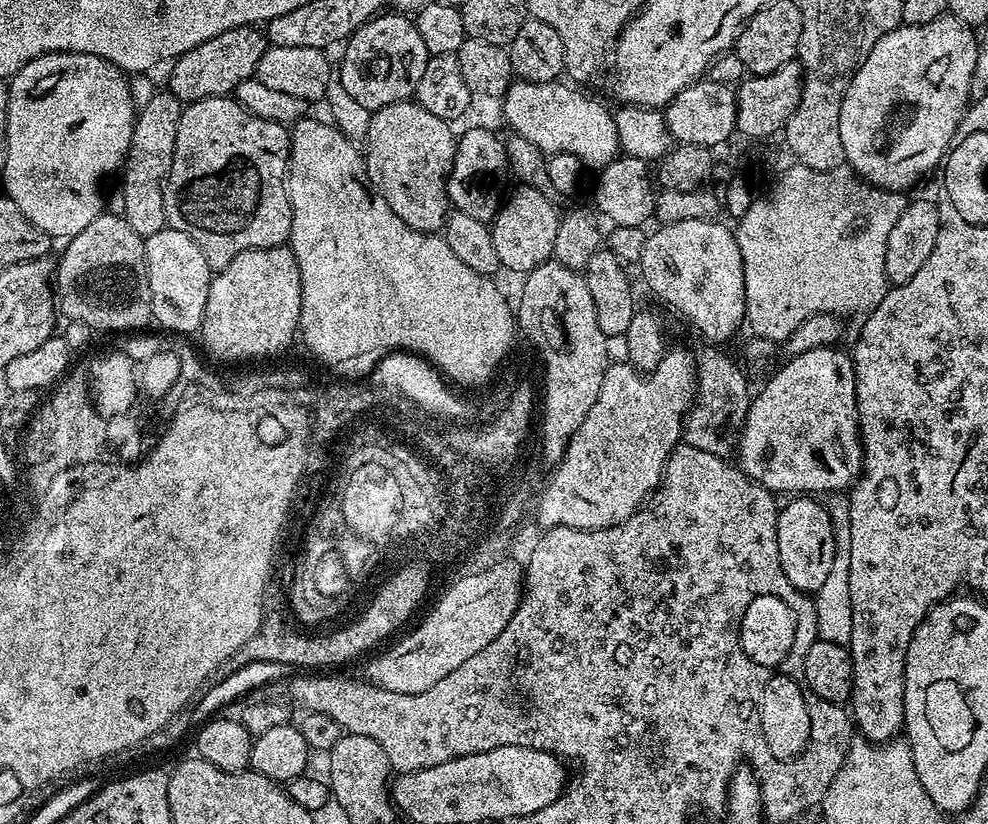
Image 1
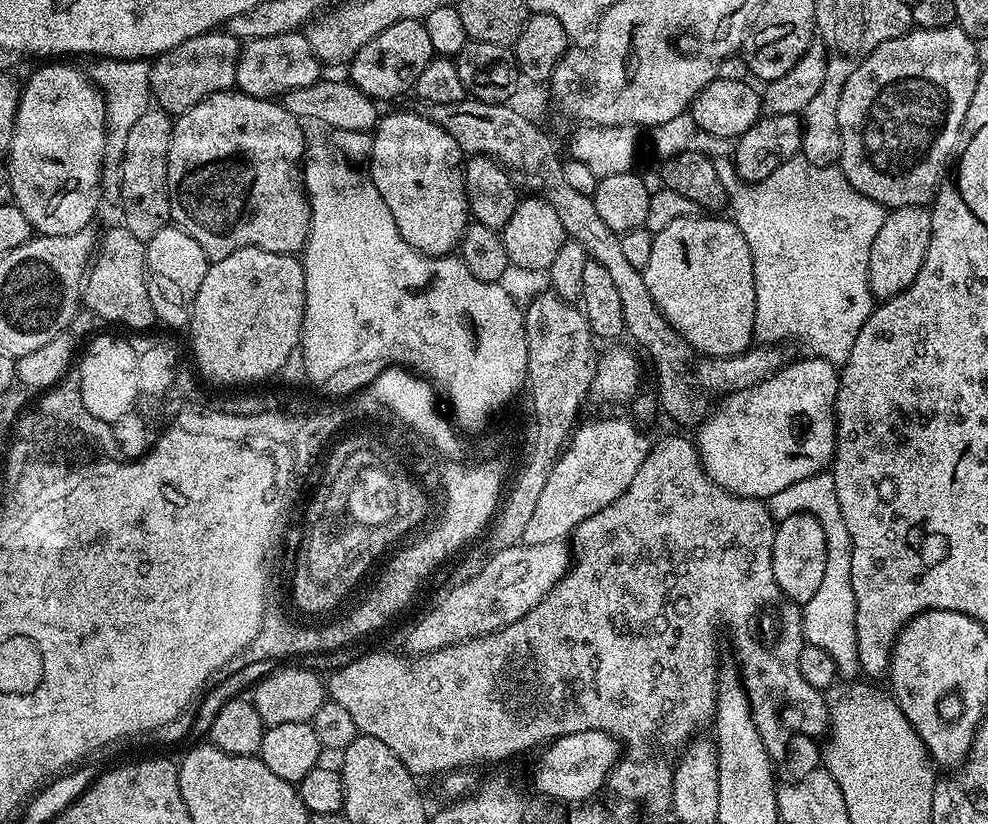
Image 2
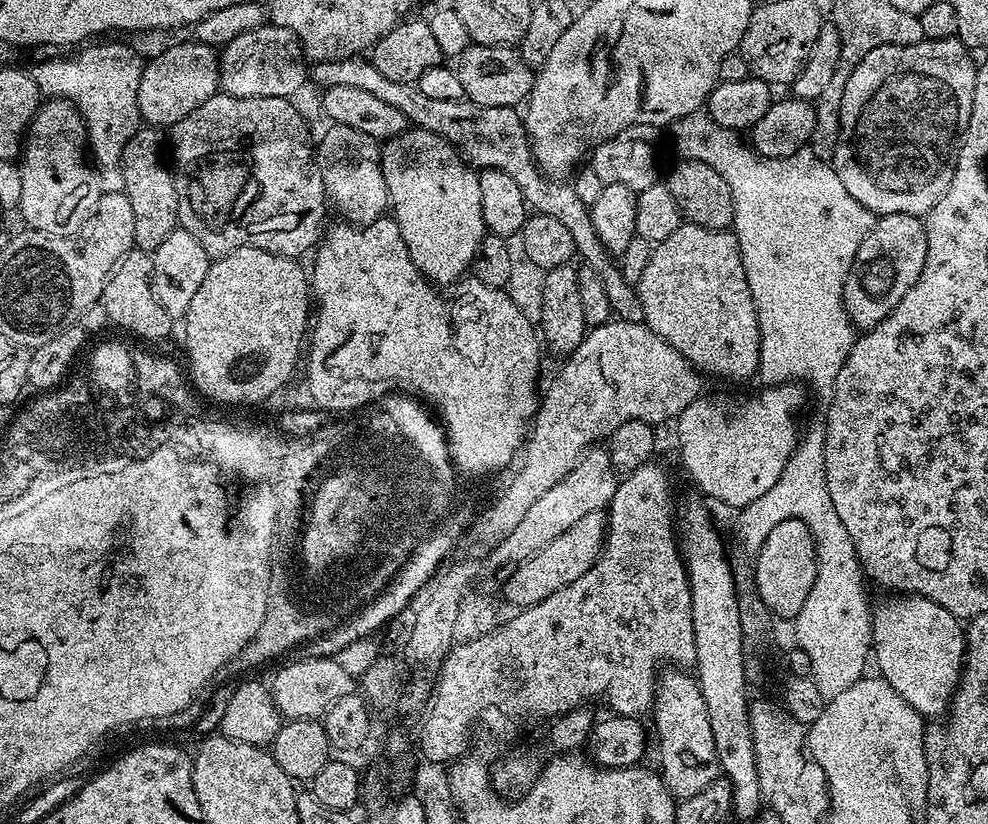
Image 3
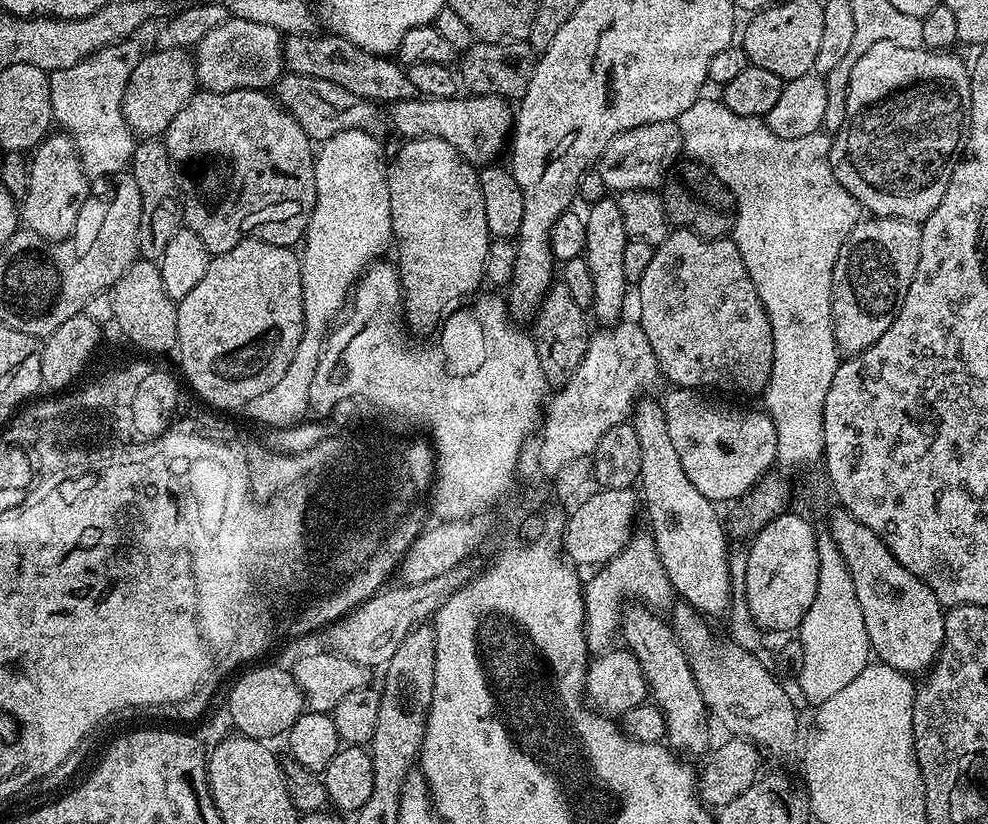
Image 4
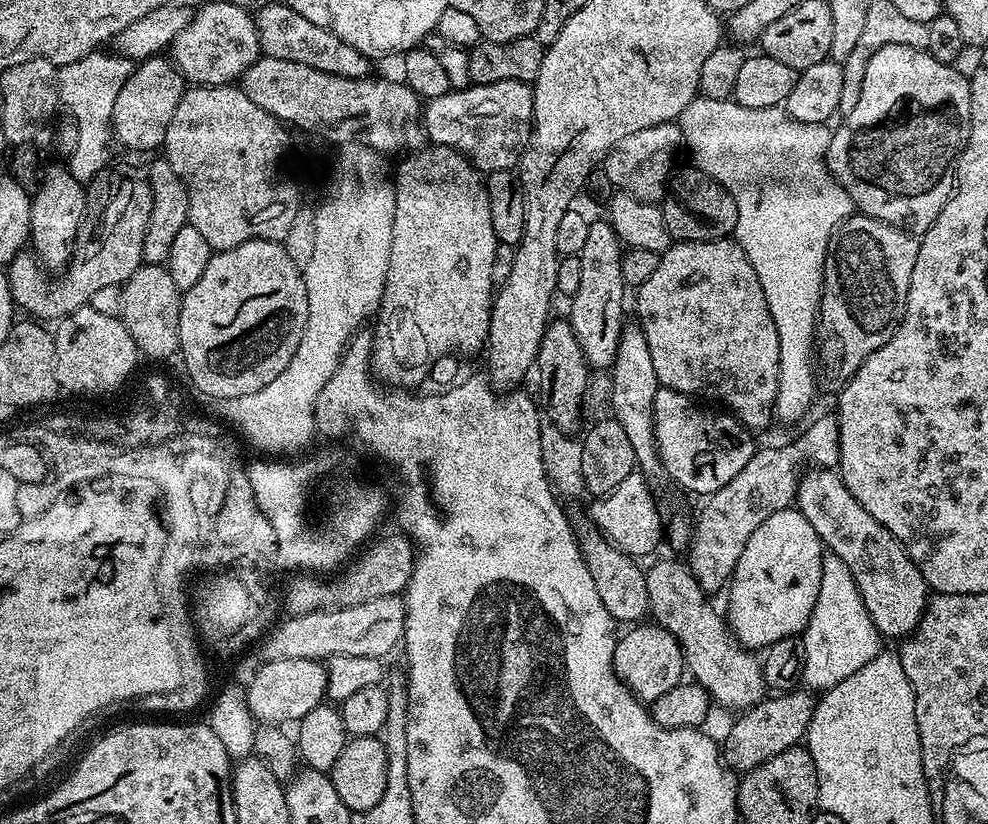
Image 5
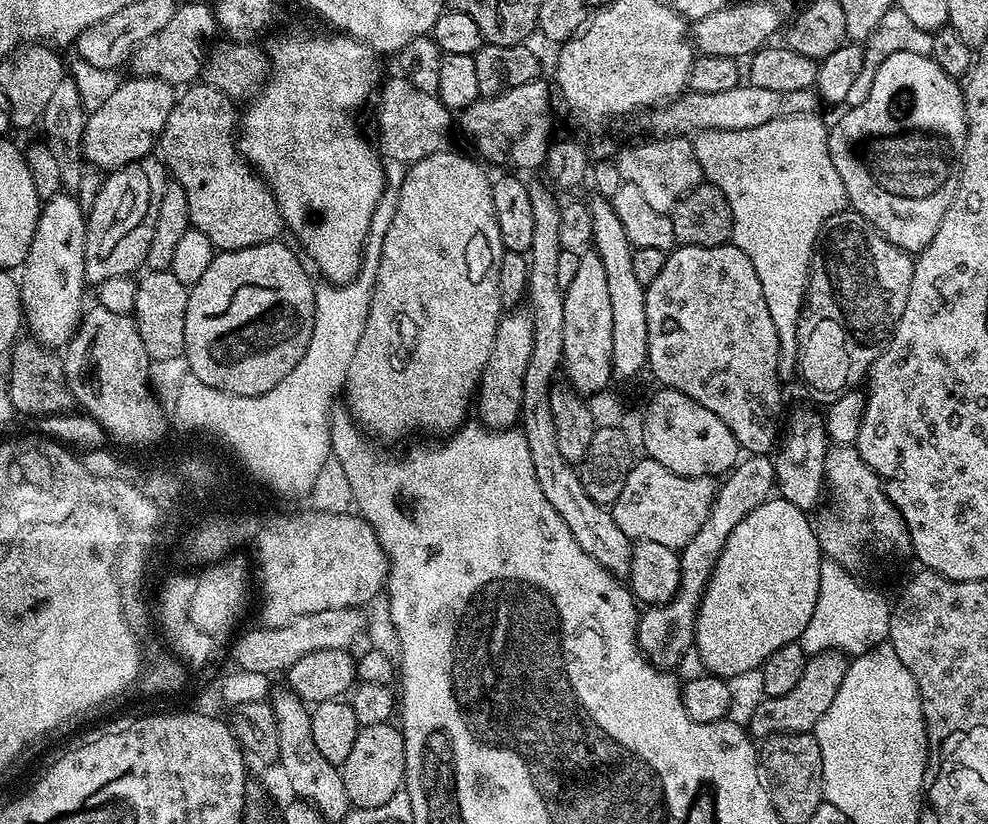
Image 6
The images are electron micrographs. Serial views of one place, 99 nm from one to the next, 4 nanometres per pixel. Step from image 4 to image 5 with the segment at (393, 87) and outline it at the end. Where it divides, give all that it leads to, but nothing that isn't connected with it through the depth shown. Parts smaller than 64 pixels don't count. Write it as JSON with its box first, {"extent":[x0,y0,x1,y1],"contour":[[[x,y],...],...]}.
{"extent":[255,2,369,80],"contour":[[[282,2],[276,4],[261,3],[255,9],[256,29],[260,32],[260,50],[270,58],[286,58],[286,62],[298,62],[302,66],[310,66],[314,70],[322,70],[326,74],[334,74],[351,80],[362,80],[369,75],[369,57],[363,56],[350,42],[342,42],[338,34],[330,34],[330,30],[322,30],[322,26],[314,26],[302,18],[290,6]]]}

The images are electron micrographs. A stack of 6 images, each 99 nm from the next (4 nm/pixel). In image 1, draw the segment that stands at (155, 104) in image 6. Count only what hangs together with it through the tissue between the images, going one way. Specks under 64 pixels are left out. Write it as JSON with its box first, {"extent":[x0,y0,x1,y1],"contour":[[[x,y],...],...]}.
{"extent":[167,24,269,102],"contour":[[[247,24],[226,30],[226,34],[218,34],[218,38],[210,38],[210,42],[202,42],[202,46],[194,46],[194,50],[186,50],[186,54],[171,61],[167,91],[174,93],[181,102],[235,93],[241,82],[255,77],[258,62],[269,47],[265,33],[259,27]]]}

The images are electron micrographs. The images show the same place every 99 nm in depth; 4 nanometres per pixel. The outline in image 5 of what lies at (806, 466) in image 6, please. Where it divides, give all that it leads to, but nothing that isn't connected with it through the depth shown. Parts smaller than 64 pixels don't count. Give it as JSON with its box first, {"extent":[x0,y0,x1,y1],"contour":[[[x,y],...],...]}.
{"extent":[795,471,930,637],"contour":[[[809,471],[796,491],[795,503],[810,526],[814,526],[825,549],[850,566],[850,574],[854,574],[854,582],[881,637],[911,636],[919,628],[924,609],[928,607],[930,584],[908,556],[908,549],[846,490],[839,471]]]}

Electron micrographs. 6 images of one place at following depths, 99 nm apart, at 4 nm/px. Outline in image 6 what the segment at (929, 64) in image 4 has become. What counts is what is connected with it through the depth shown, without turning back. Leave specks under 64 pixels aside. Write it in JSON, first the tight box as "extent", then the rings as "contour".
{"extent":[828,52,968,254],"contour":[[[899,52],[890,54],[870,86],[870,98],[862,106],[844,113],[828,130],[830,162],[842,178],[851,211],[865,216],[894,246],[909,254],[919,254],[938,234],[942,218],[958,190],[960,159],[968,137],[968,119],[964,113],[964,90],[957,77],[946,74],[931,56]]]}

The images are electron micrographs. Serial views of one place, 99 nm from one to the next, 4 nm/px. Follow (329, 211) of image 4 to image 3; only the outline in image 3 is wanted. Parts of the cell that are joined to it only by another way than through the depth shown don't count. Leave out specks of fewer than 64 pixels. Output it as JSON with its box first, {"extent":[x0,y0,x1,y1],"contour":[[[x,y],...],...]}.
{"extent":[314,124,389,224],"contour":[[[341,124],[328,126],[320,144],[318,140],[315,145],[314,155],[324,179],[327,203],[331,207],[333,204],[349,224],[372,224],[389,211],[386,178],[382,178],[380,169],[381,147],[381,141],[370,138],[370,134],[362,134],[362,130],[354,130]]]}

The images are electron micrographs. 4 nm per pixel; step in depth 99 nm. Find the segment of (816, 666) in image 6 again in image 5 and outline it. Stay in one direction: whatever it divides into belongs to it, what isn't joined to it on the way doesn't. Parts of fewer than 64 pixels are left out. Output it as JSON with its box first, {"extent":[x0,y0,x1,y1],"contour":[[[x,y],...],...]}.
{"extent":[722,690,814,774],"contour":[[[793,690],[772,697],[773,700],[765,698],[747,709],[741,715],[744,717],[729,730],[728,737],[722,740],[723,759],[735,765],[741,773],[747,774],[788,748],[797,747],[807,737],[808,724],[814,713],[814,700],[811,700],[813,697],[804,690]]]}

